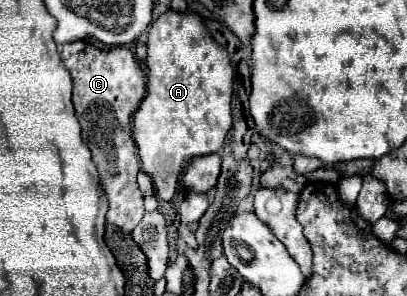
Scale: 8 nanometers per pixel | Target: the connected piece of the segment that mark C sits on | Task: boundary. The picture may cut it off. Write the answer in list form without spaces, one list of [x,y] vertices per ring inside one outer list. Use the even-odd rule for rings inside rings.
[[[69,42],[61,46],[61,58],[73,78],[73,104],[77,120],[83,128],[93,162],[109,194],[107,222],[131,232],[143,218],[143,194],[137,186],[139,158],[131,136],[131,114],[145,96],[145,74],[129,48],[113,48],[103,52],[89,42]]]

